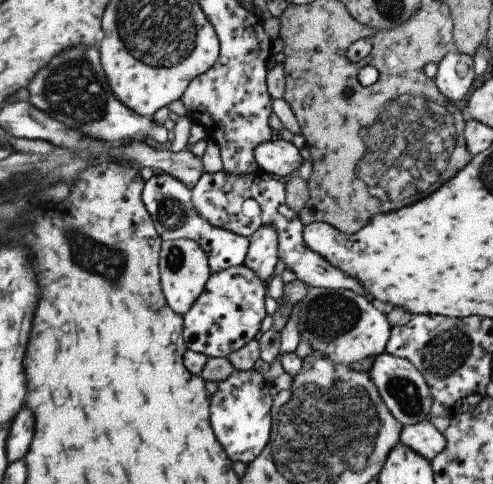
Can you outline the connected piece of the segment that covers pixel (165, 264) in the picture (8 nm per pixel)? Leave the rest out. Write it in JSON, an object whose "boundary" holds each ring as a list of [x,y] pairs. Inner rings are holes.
{"boundary":[[[190,239],[163,241],[159,252],[159,273],[161,287],[169,307],[184,316],[194,301],[204,292],[204,287],[211,275],[206,253],[198,243]]]}

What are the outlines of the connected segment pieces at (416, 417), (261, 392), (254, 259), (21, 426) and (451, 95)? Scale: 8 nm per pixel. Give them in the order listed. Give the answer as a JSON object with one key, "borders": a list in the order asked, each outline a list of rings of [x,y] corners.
{"borders":[[[[384,351],[375,356],[368,374],[379,390],[384,404],[396,420],[403,425],[415,425],[423,420],[430,420],[432,399],[429,386],[422,374],[408,359],[395,357],[390,352]]],[[[234,369],[226,380],[219,382],[218,391],[211,396],[211,427],[231,461],[240,460],[249,465],[268,444],[273,422],[271,408],[274,402],[270,387],[270,382],[258,371]]],[[[266,225],[254,231],[248,239],[249,249],[243,264],[266,282],[274,276],[275,266],[280,259],[276,231]]],[[[28,408],[20,410],[20,414],[14,418],[12,428],[6,443],[6,456],[10,463],[23,460],[32,442],[32,430],[34,430],[34,416]]],[[[454,49],[438,62],[438,70],[433,81],[438,90],[452,102],[466,98],[475,81],[472,55]]]]}

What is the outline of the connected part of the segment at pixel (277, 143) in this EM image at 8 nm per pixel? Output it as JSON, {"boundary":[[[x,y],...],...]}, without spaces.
{"boundary":[[[278,135],[258,146],[254,158],[260,170],[284,180],[295,174],[303,161],[300,150],[292,141],[286,141]]]}

